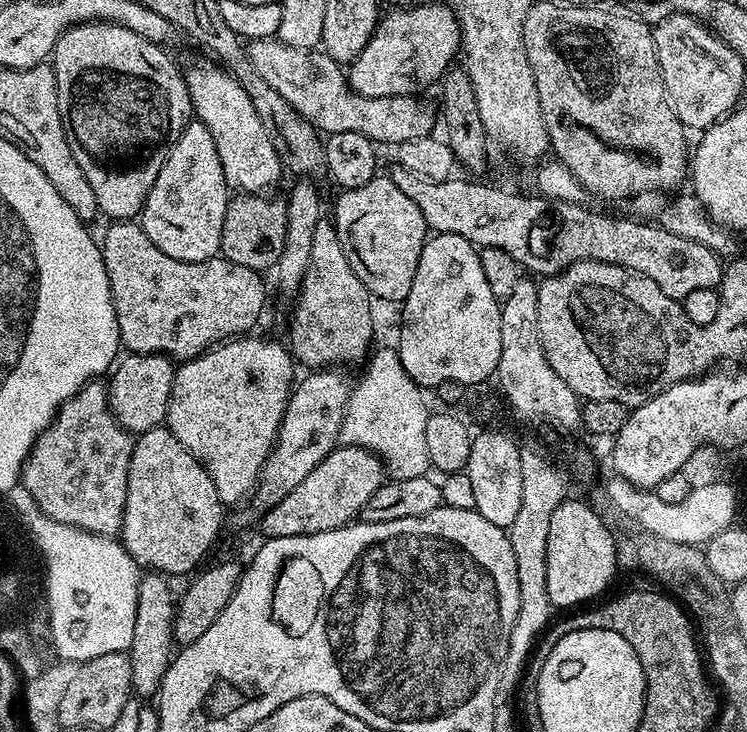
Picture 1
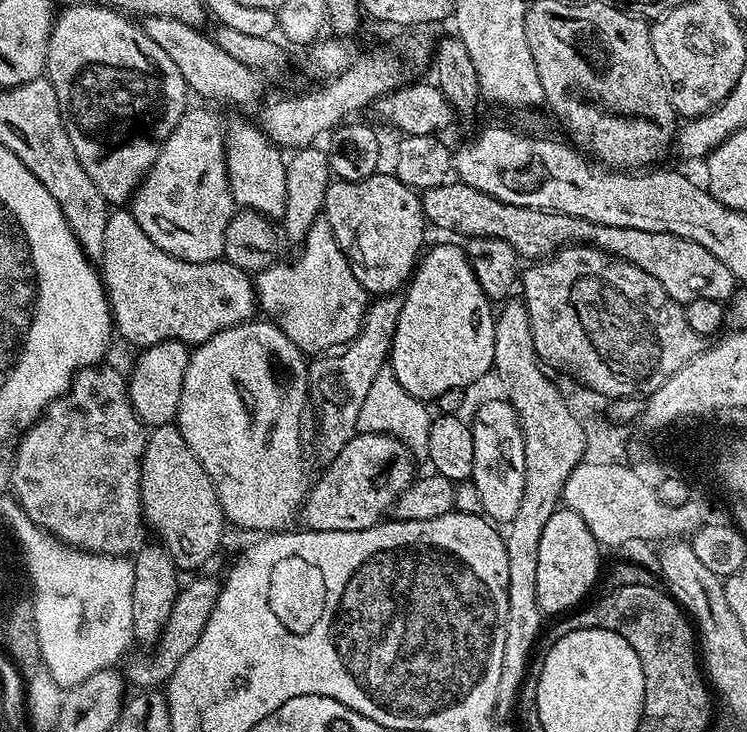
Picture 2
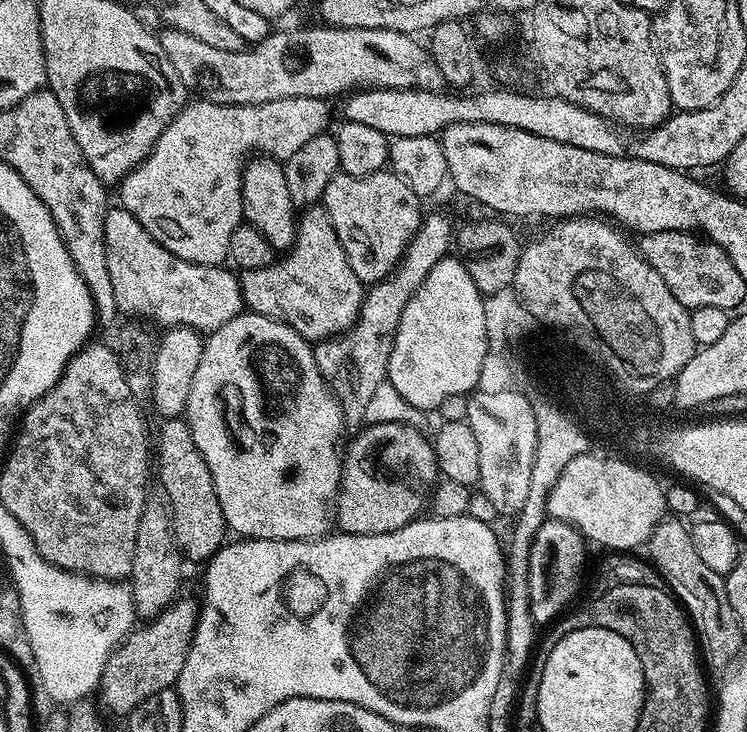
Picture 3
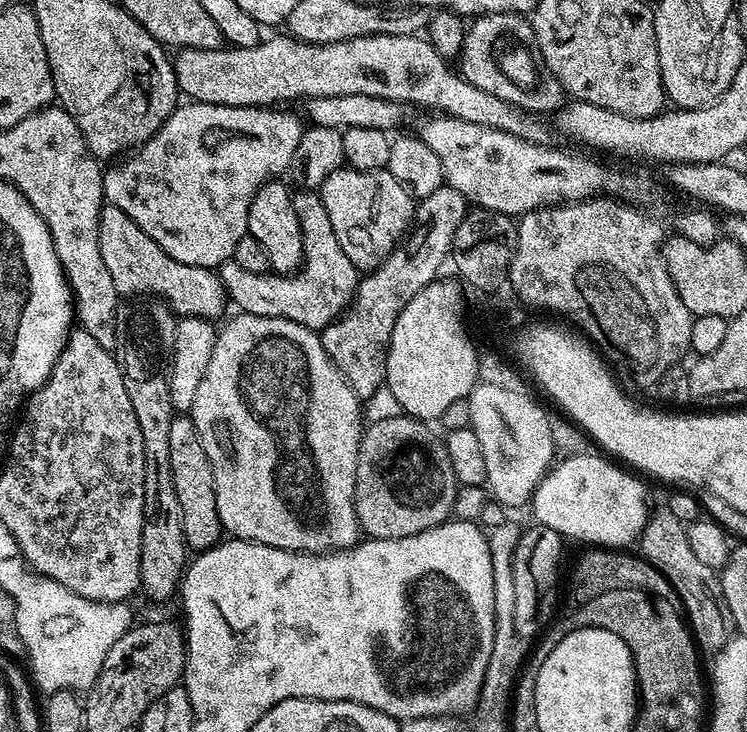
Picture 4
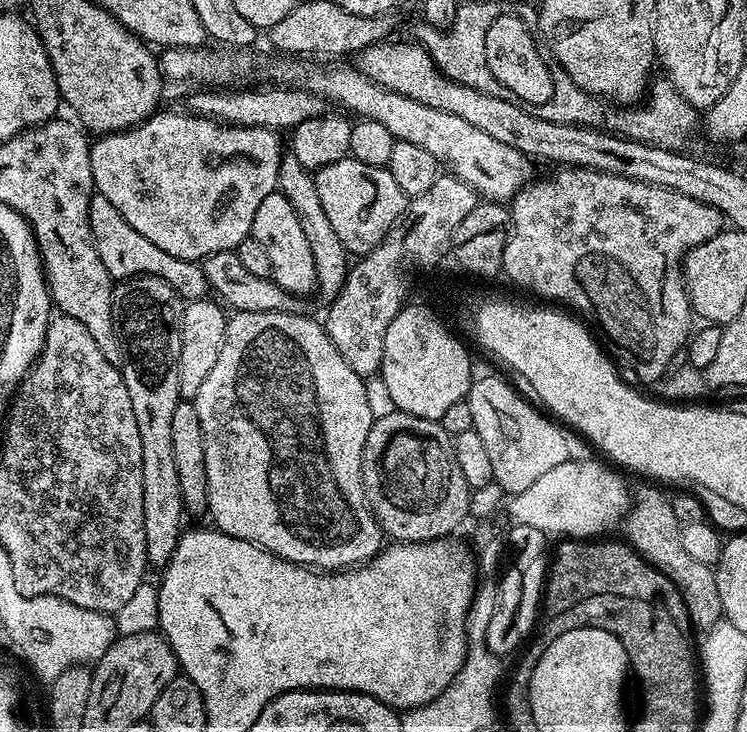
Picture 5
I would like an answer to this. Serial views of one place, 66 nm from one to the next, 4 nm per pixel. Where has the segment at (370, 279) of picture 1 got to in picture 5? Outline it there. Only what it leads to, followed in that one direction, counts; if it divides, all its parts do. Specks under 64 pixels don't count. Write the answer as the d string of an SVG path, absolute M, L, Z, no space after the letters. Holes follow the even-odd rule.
M345 158L315 169L314 179L322 210L326 210L326 218L330 218L330 226L334 226L338 238L342 238L346 251L357 257L373 252L406 211L404 192L398 182L394 182L387 167L366 166L366 162Z

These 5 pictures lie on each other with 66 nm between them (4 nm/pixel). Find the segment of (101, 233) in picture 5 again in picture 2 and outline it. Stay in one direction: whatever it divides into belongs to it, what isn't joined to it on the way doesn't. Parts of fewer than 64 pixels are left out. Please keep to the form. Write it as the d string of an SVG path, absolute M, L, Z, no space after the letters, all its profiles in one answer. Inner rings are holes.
M128 210L109 211L106 235L102 242L102 258L98 262L115 331L132 344L147 346L163 340L181 340L189 346L204 344L214 334L253 319L258 308L254 280L249 273L223 258L199 264L171 256L150 242L146 230L138 226Z

